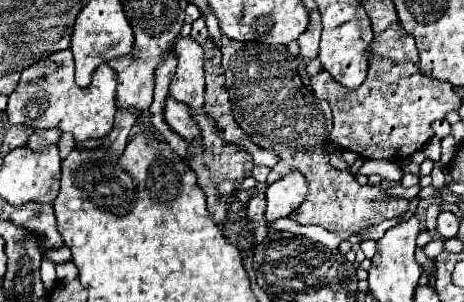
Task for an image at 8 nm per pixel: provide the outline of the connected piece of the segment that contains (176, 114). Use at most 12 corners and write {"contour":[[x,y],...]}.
{"contour":[[167,95],[165,123],[185,141],[201,139],[201,131],[185,103]]}

